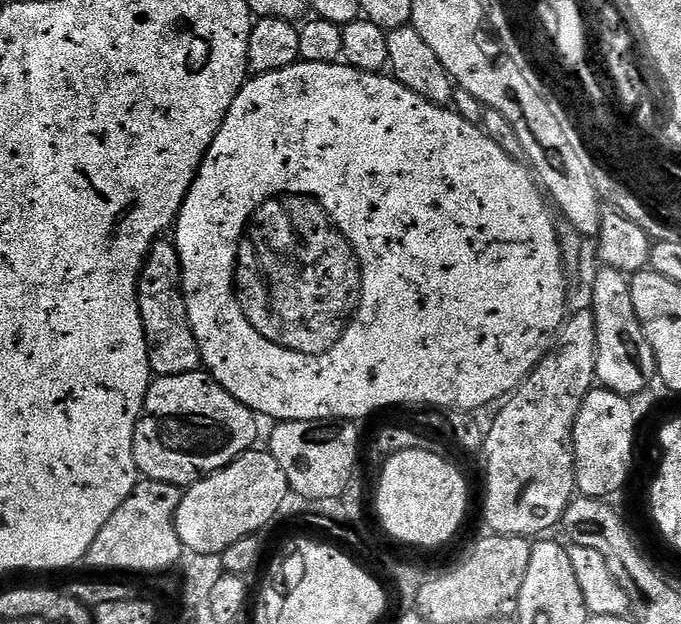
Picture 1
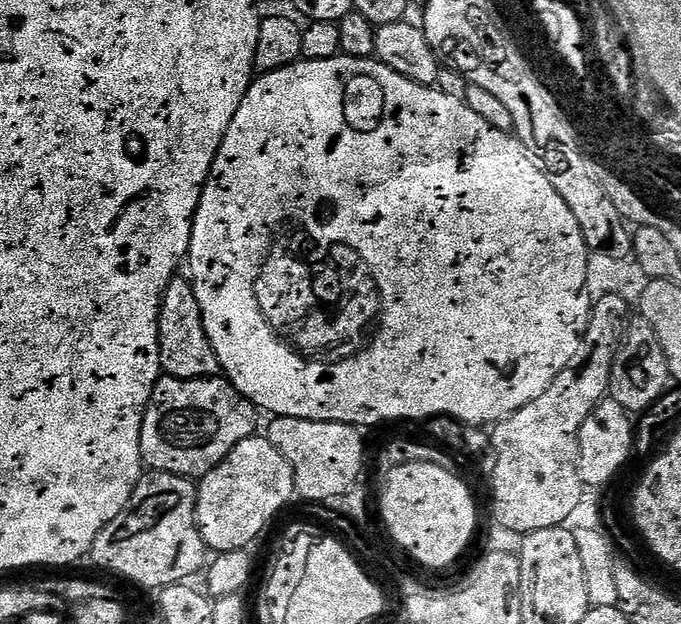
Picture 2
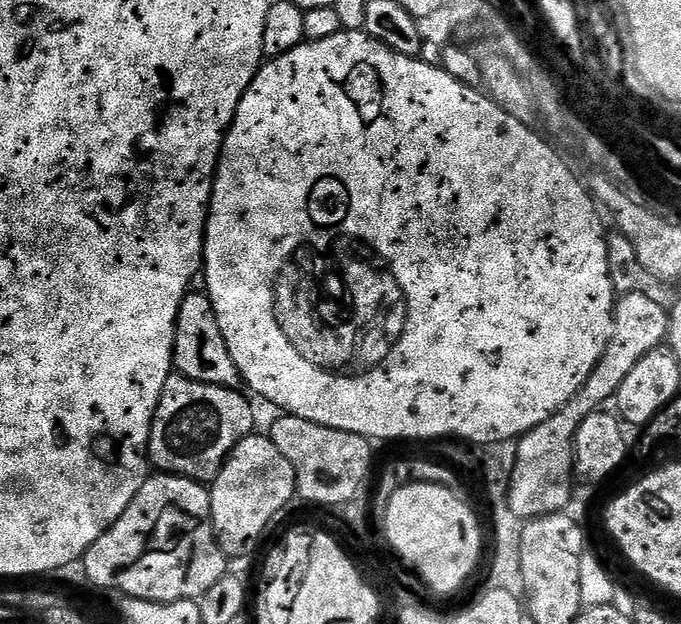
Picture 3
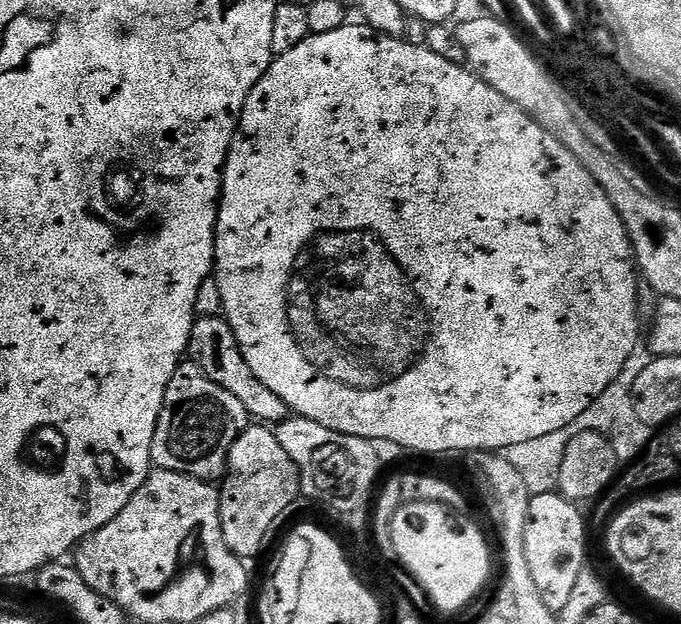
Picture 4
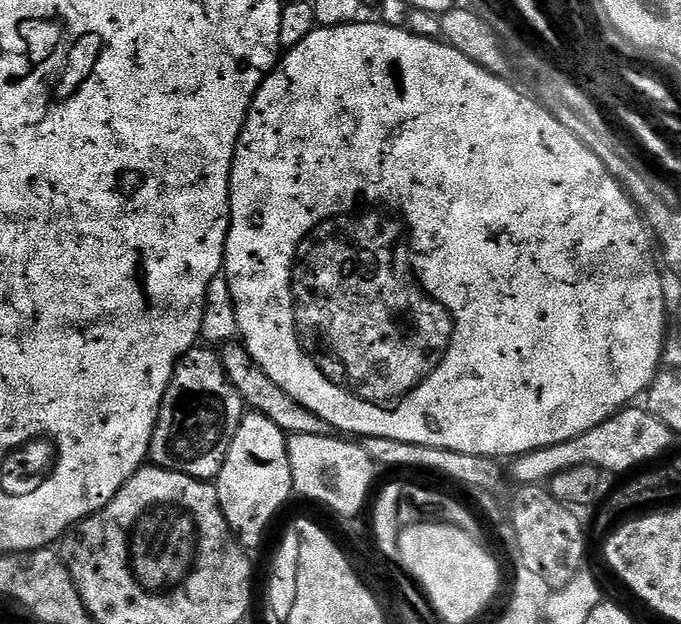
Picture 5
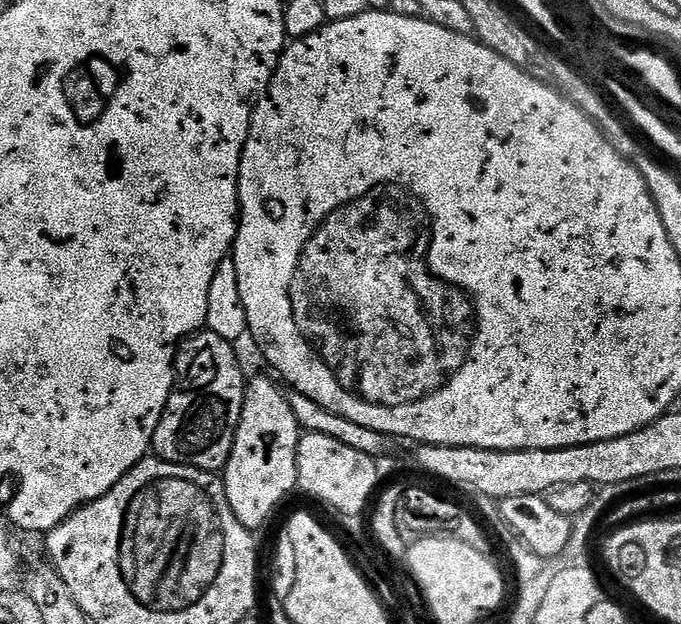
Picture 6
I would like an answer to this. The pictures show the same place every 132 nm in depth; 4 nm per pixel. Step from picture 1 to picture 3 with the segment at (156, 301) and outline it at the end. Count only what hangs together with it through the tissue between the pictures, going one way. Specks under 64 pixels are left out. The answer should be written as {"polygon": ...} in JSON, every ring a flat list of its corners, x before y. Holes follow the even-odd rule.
{"polygon":[[189,291,178,310,176,337,172,351,175,371,194,382,213,384,219,388,239,389,242,384,240,371,238,366,234,366,234,358,230,358,230,350,226,350,226,338,222,338,222,330,218,327,214,306,207,294,196,291]]}

